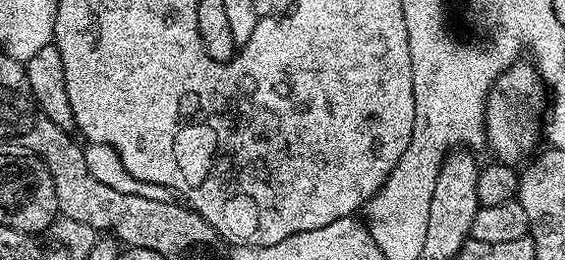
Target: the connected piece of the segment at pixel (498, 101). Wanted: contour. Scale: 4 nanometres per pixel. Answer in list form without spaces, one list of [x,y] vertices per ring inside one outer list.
[[[515,60],[491,83],[485,108],[487,146],[494,157],[508,164],[523,164],[536,153],[545,126],[545,87],[530,61]]]

